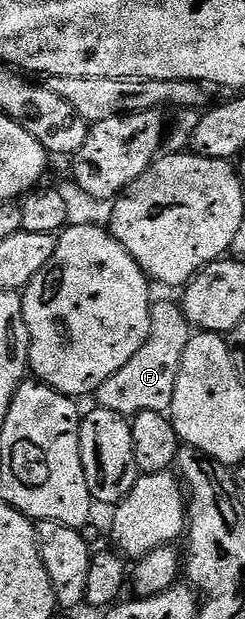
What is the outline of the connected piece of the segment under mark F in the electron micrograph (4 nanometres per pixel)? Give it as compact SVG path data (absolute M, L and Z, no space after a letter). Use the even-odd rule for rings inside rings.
M162 300L158 304L157 301L150 309L150 329L144 346L140 346L140 350L136 350L136 354L132 354L132 358L128 358L128 362L98 388L97 407L119 412L127 418L133 418L139 412L169 413L180 362L191 335L192 325L182 312L181 303Z

